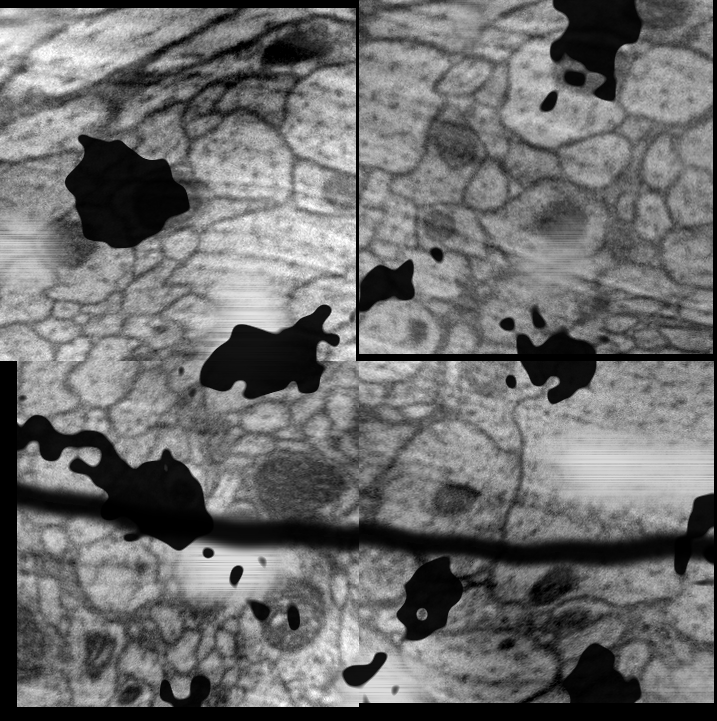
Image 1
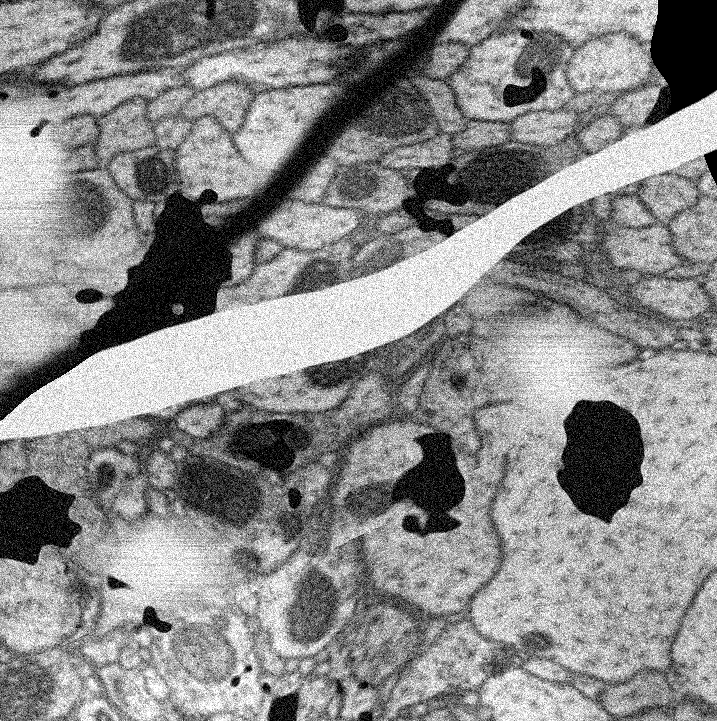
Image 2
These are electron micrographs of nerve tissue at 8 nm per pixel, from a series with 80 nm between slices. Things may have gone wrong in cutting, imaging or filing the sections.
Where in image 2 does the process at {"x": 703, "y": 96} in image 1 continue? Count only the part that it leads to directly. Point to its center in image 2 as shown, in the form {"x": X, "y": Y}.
{"x": 615, "y": 63}

